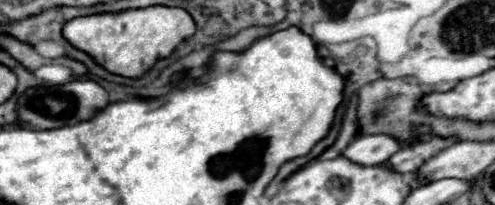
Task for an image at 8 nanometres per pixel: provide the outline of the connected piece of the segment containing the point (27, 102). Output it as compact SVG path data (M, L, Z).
M76 79L66 85L38 85L38 87L26 89L22 95L18 95L16 115L22 127L52 129L52 127L64 127L64 125L90 119L92 111L98 111L100 107L104 107L104 103L110 103L104 87L100 87L96 81L90 81L90 79Z

